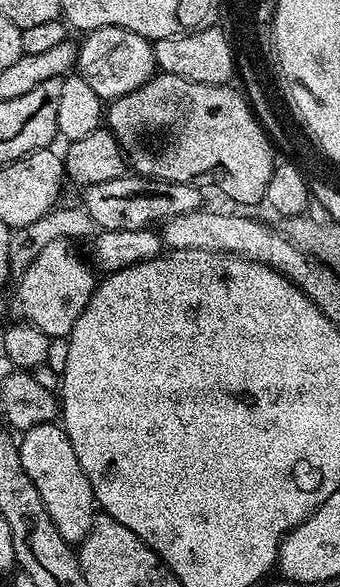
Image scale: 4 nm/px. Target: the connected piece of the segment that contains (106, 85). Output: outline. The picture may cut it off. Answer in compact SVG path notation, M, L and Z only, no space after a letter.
M101 27L90 30L84 37L87 38L83 45L81 41L77 49L77 73L104 102L110 103L116 97L129 95L129 91L137 91L156 76L155 50L146 37L125 27Z

